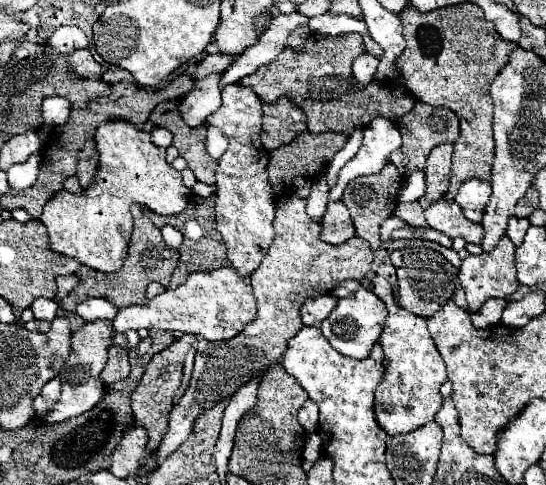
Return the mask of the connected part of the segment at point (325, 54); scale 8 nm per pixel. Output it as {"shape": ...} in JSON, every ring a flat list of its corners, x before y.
{"shape":[[344,33,336,37,312,35,304,49,284,49,270,65,240,79,238,85,250,87,264,103,276,103,280,97,288,97,308,115,308,131,312,133,336,131,350,135,354,129,364,129,376,117,386,117,396,123,414,107,416,99,412,95,394,99,390,97,388,81,376,79,360,91,352,77,352,63,360,55,360,47,364,47,360,33]]}

